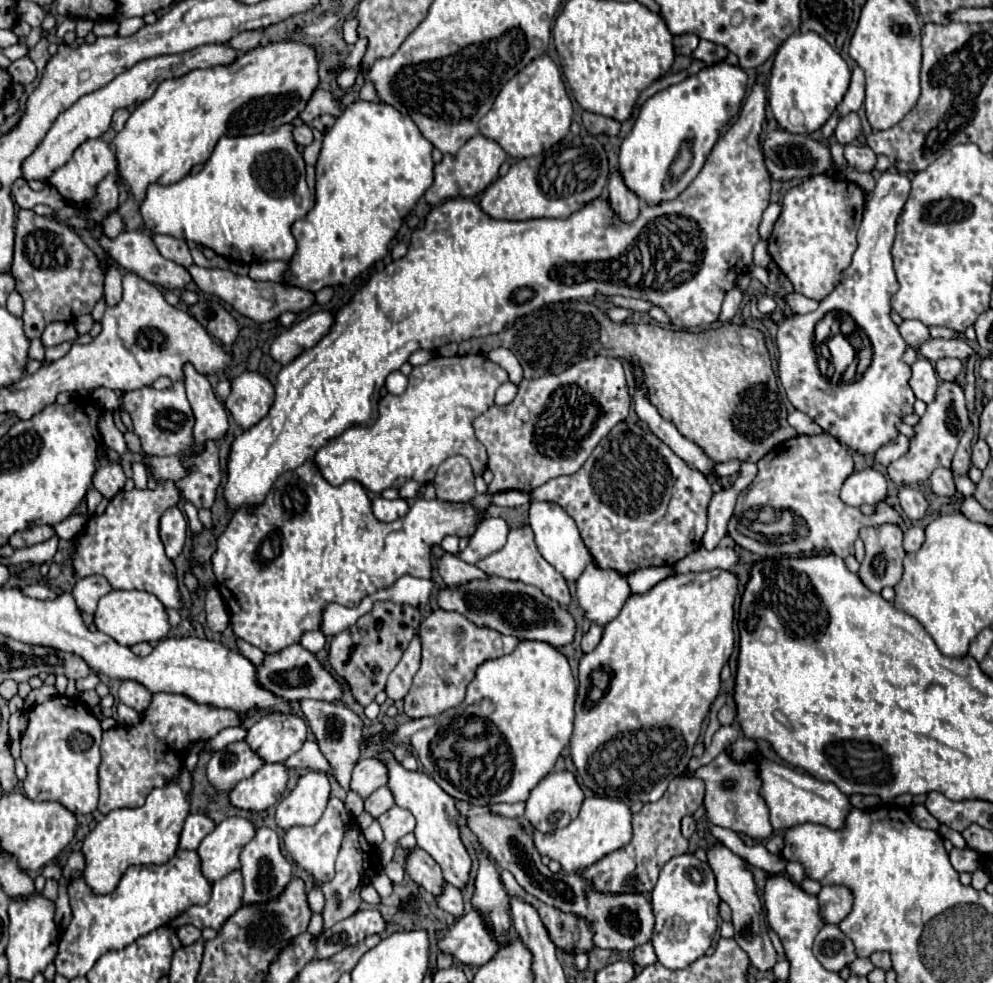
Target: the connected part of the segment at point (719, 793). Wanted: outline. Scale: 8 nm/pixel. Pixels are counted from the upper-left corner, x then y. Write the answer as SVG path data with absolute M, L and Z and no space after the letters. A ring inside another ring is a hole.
M721 752L713 762L701 766L693 774L695 778L701 778L705 782L705 812L711 824L729 828L737 834L747 834L751 838L767 838L771 836L773 828L769 822L769 808L761 796L761 778L759 778L759 766L755 760L747 762L735 762L729 752ZM733 780L735 788L725 790L721 788L721 782Z

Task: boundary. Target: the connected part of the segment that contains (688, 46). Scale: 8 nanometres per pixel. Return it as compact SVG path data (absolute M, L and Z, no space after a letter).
M675 36L675 52L677 54L691 54L697 48L697 36Z

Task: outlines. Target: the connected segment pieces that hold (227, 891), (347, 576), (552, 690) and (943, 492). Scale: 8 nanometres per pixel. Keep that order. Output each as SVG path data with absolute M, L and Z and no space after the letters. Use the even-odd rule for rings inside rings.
M235 870L229 876L213 882L211 886L211 900L203 906L193 906L179 918L175 918L169 926L179 928L183 924L193 924L195 928L213 928L219 930L221 924L241 908L241 898L243 898L243 880L241 872Z
M307 460L297 470L279 476L271 494L267 494L263 504L253 510L255 512L239 508L239 512L233 514L229 526L217 538L217 550L211 556L211 568L217 590L229 606L229 618L235 636L261 648L265 654L281 652L283 648L297 644L305 632L319 630L323 608L329 602L353 608L363 600L363 596L367 596L369 584L373 594L381 588L393 586L405 574L415 578L431 578L431 546L441 542L447 534L469 538L475 534L479 522L487 518L487 510L479 510L471 502L419 498L409 508L409 514L401 520L379 522L373 516L371 502L359 482L347 480L341 486L331 486L321 478L313 460ZM257 558L269 560L261 564Z
M521 640L517 644L517 648L507 654L507 656L501 656L501 658L495 658L495 660L487 660L483 662L477 672L475 672L475 678L469 682L467 686L467 696L465 700L455 706L455 708L449 708L447 712L439 714L439 716L429 716L429 718L417 718L417 720L409 720L405 724L401 724L397 728L397 732L391 736L391 742L399 744L399 736L409 736L409 744L411 744L411 750L413 754L419 756L419 762L423 764L425 772L453 798L457 800L469 800L471 804L497 804L497 802L525 802L531 794L531 790L537 786L537 782L541 778L545 778L553 766L555 766L555 760L559 758L561 750L569 744L569 736L573 732L573 704L575 704L575 692L577 692L577 684L575 684L575 678L571 674L571 668L569 668L569 662L567 658L557 650L553 648L551 644L545 644L545 642L533 642L533 640Z
M937 468L929 482L931 482L931 488L937 496L949 496L949 498L959 498L961 496L955 488L953 474L951 474L949 468Z

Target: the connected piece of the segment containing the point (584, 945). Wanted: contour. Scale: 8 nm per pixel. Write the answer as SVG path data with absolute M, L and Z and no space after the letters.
M503 870L501 872L501 880L505 884L505 890L511 896L515 896L515 898L531 904L533 908L537 908L539 918L541 918L543 926L547 928L551 942L557 948L561 948L563 952L575 952L575 954L593 950L593 946L595 946L593 944L593 930L591 930L591 924L585 918L581 918L577 914L571 914L571 912L563 912L563 910L555 908L555 906L549 906L549 904L537 900L535 896L525 892L513 880L511 872Z

